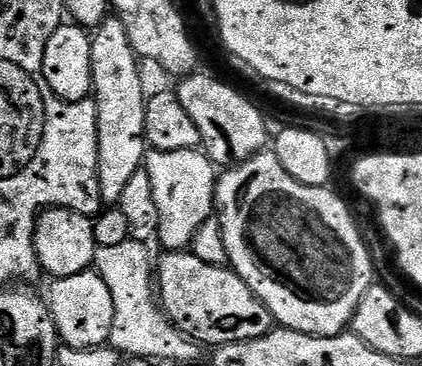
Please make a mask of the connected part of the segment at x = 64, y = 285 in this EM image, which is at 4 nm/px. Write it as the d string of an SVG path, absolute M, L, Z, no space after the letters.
M94 269L77 273L73 277L55 279L52 282L51 292L45 295L47 310L51 313L51 320L55 322L55 334L66 346L73 349L93 349L104 346L113 333L113 293L109 293L109 285Z

